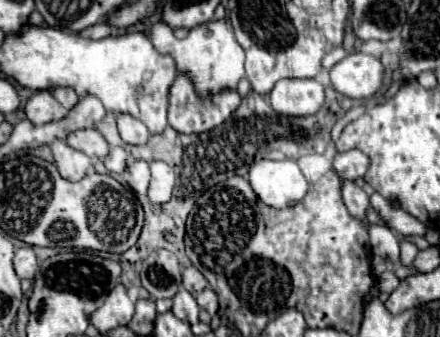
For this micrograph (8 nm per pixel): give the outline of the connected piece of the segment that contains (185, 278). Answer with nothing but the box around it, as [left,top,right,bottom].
[182,267,208,293]

